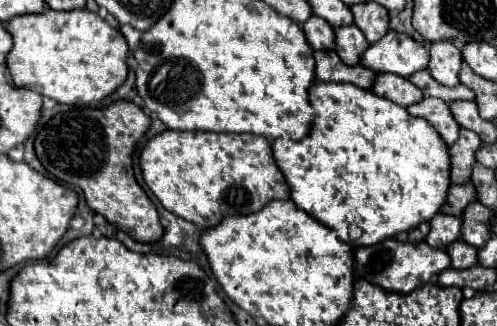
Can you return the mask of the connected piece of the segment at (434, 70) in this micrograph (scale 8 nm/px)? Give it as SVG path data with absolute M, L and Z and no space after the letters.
M441 41L429 45L429 55L431 55L431 63L429 63L431 75L447 87L457 87L461 83L459 81L459 71L463 65L461 51L453 43Z

